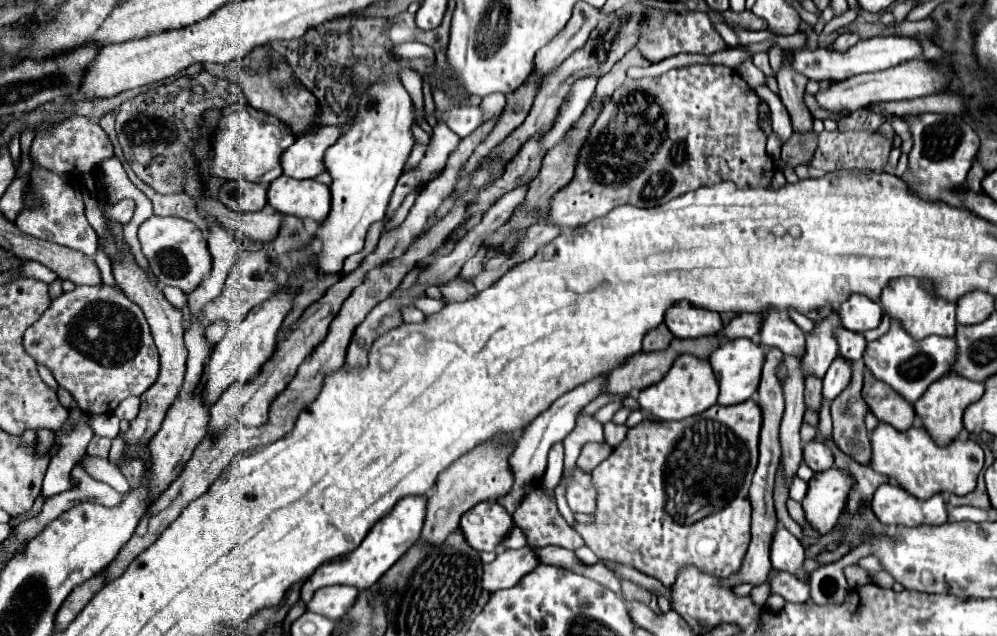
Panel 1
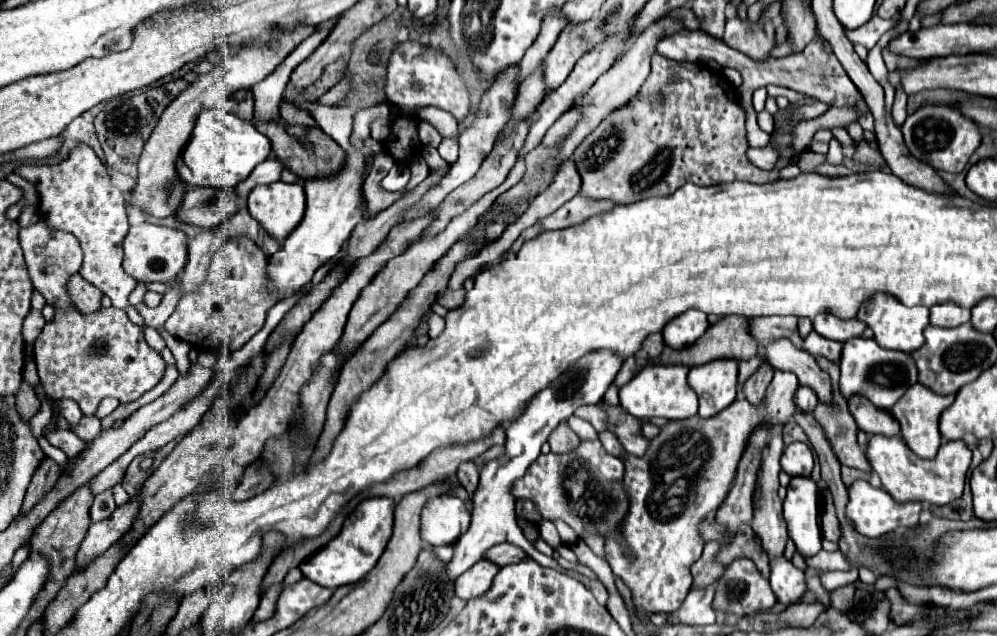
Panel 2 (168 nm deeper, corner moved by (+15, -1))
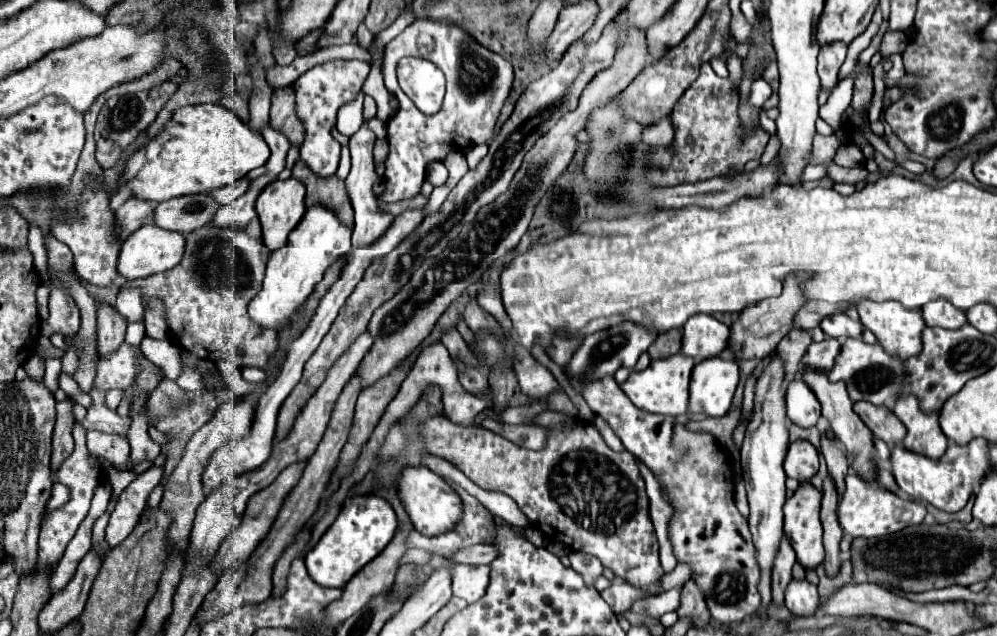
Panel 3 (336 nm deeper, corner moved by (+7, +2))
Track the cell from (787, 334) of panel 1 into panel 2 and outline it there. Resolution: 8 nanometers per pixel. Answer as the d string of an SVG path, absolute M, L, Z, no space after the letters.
M775 339L761 347L765 359L779 371L797 373L801 385L809 385L817 391L819 401L831 401L831 381L829 375L819 369L815 359L791 343L791 339Z

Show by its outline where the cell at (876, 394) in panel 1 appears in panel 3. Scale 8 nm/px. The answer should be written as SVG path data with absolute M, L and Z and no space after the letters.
M855 402L855 414L865 422L865 426L875 434L875 438L889 442L901 442L907 434L907 428L901 420L885 406L873 406L871 402Z

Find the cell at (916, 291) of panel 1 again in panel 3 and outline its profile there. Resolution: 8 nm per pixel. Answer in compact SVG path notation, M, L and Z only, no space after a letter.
M861 302L861 306L857 306L857 312L861 318L861 324L877 336L877 342L889 354L897 354L901 360L907 360L921 352L921 330L925 328L921 310L907 310L899 302L885 302L885 304Z

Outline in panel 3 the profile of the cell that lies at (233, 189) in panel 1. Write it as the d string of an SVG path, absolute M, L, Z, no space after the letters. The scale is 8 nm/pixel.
M209 194L179 196L167 202L159 202L153 210L151 224L163 230L187 234L199 226L205 226L217 210L219 204Z

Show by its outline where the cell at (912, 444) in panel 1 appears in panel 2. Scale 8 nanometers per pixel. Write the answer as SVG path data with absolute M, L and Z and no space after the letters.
M871 435L865 455L869 459L869 465L873 473L881 477L883 489L889 491L895 501L907 503L907 501L927 501L931 505L947 505L953 499L961 497L965 477L971 465L971 451L963 441L945 441L939 447L937 457L933 459L921 459L917 457L903 437L881 437L881 435Z

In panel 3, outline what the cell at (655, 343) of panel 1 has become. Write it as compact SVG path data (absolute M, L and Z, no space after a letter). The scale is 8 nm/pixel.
M669 330L669 334L659 334L655 344L649 348L651 358L667 358L681 352L681 330Z

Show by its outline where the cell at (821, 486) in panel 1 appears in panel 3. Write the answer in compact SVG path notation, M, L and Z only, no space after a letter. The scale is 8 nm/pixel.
M803 482L799 490L785 502L785 536L797 554L797 562L805 570L815 570L823 562L823 528L819 522L821 492L809 482Z

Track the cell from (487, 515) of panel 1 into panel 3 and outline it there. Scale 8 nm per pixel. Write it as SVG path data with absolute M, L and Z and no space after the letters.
M409 466L399 472L397 476L397 496L413 524L413 528L425 536L439 536L453 528L461 514L461 498L455 494L455 490L437 476L435 472L427 470L425 466Z

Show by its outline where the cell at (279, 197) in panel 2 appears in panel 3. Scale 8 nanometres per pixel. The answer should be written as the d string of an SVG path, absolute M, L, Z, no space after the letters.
M295 178L289 180L275 180L271 182L257 198L255 212L259 216L261 228L263 228L263 244L273 252L277 248L283 248L287 244L289 232L299 224L299 220L305 214L305 186L297 182Z

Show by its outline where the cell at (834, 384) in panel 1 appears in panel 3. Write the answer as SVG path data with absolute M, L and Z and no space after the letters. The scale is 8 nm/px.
M801 378L789 382L785 400L787 400L787 418L793 424L801 428L811 428L817 424L821 416L821 406L817 404L817 398L811 392L811 388Z

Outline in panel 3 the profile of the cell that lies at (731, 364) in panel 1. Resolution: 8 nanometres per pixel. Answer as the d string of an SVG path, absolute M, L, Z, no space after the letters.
M719 356L701 360L691 374L687 412L725 416L731 408L737 384L739 366L735 360L725 360Z

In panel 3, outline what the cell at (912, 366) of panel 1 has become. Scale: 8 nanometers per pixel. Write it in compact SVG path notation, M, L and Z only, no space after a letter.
M847 338L841 346L841 352L835 358L835 366L829 372L831 382L845 382L847 394L853 402L867 400L871 404L885 404L889 398L897 398L901 384L905 382L903 362L887 354L879 344L865 344L857 338Z

